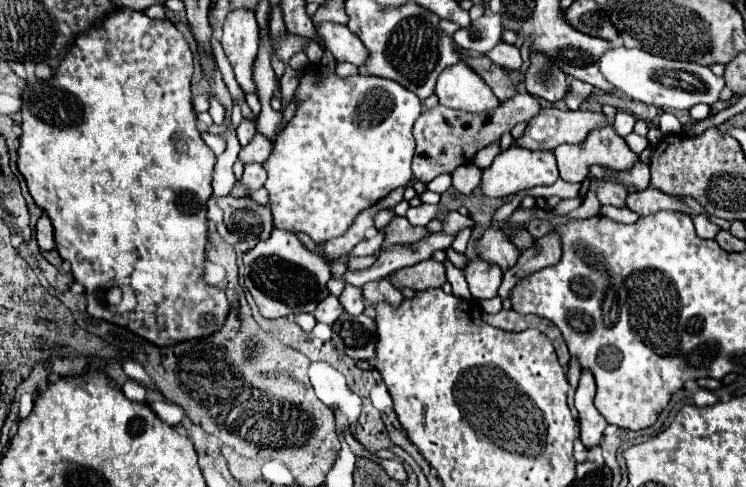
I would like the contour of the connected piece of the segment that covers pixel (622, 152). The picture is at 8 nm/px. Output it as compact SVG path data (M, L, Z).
M603 125L591 131L591 135L587 135L587 139L579 145L559 145L555 151L557 157L557 165L559 165L559 177L571 183L581 183L587 175L589 175L589 167L591 165L603 165L615 171L623 171L633 167L633 163L639 159L625 143L623 137L617 135L617 131L613 129L613 125Z

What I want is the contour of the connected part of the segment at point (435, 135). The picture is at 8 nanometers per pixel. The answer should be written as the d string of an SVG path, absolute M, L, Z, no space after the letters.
M519 91L515 97L503 101L495 111L483 111L483 113L467 113L467 111L455 111L445 105L435 105L429 111L423 111L413 127L413 137L417 141L417 151L413 157L413 179L421 183L433 181L441 173L453 173L459 165L471 163L473 155L499 141L505 131L511 131L517 123L529 121L539 113L539 103L533 95L527 91Z

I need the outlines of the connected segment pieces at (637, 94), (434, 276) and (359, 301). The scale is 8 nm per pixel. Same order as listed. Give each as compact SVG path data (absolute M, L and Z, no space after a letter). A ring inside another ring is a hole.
M611 47L601 55L599 71L615 89L625 93L629 99L655 103L663 109L691 109L697 103L713 105L723 89L723 77L713 75L709 67L665 59L659 55L651 55L643 49Z
M425 259L423 263L415 263L411 267L403 267L387 277L397 289L411 287L413 291L425 291L431 287L441 287L445 279L445 267L443 263L437 263L435 259Z
M347 285L347 287L345 287L345 291L341 293L339 301L341 301L341 305L345 307L345 311L351 313L351 315L359 315L359 313L363 313L363 309L365 309L363 289L353 287L353 285Z

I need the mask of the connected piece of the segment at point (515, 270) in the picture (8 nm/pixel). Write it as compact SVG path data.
M551 231L545 237L537 239L533 243L533 247L521 251L517 263L509 271L505 271L503 283L499 287L499 297L505 299L509 295L509 291L511 291L511 287L519 279L535 273L537 269L555 265L555 263L559 263L559 259L561 259L561 237L555 231Z

